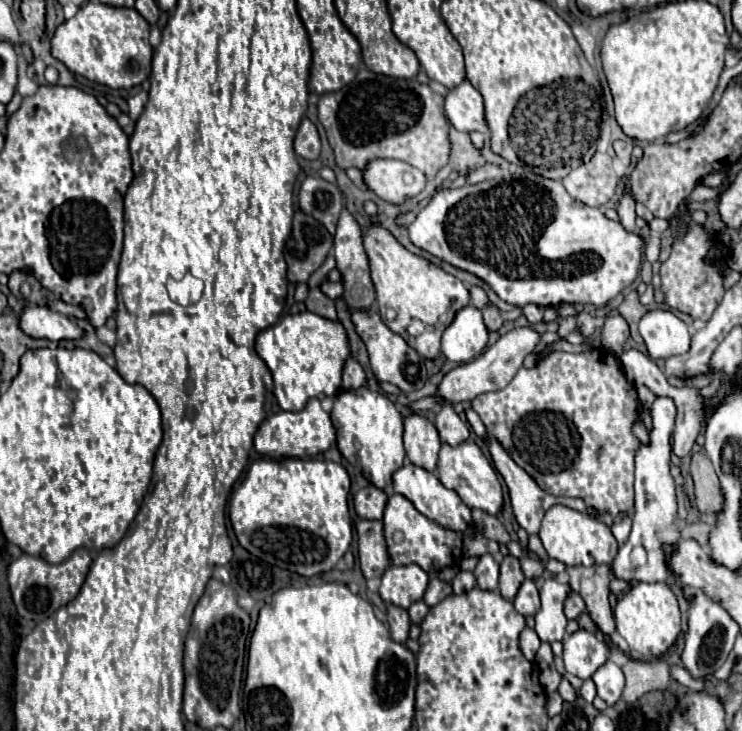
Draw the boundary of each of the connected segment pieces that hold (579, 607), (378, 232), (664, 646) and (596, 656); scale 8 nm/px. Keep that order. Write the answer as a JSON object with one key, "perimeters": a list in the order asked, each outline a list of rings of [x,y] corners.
{"perimeters":[[[[571,591],[571,595],[567,595],[567,603],[565,603],[565,617],[567,619],[577,619],[581,611],[585,611],[583,599],[577,593]]],[[[371,227],[365,233],[363,243],[369,257],[371,279],[383,323],[401,335],[423,359],[437,359],[441,353],[443,331],[451,325],[451,319],[455,319],[457,311],[469,305],[469,289],[457,277],[437,269],[423,257],[409,253],[383,227]]],[[[663,581],[657,583],[635,583],[615,605],[615,623],[617,633],[629,643],[631,657],[653,661],[659,659],[681,633],[681,613],[677,595]]],[[[579,629],[563,641],[563,663],[567,673],[589,679],[609,657],[609,647],[593,633]]]]}

